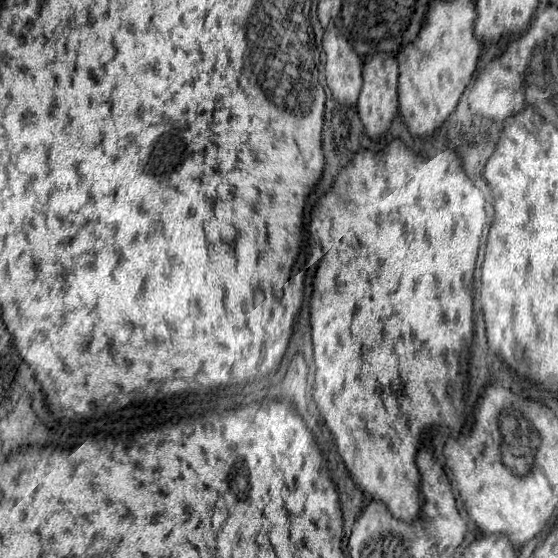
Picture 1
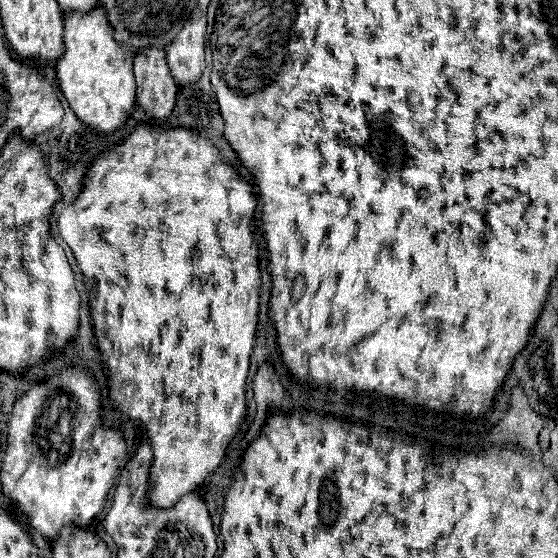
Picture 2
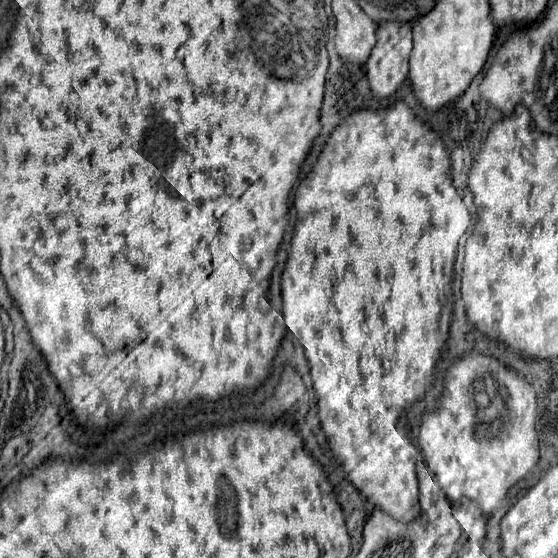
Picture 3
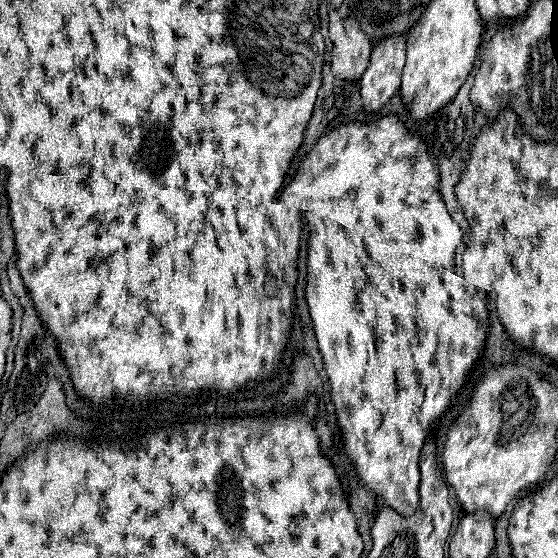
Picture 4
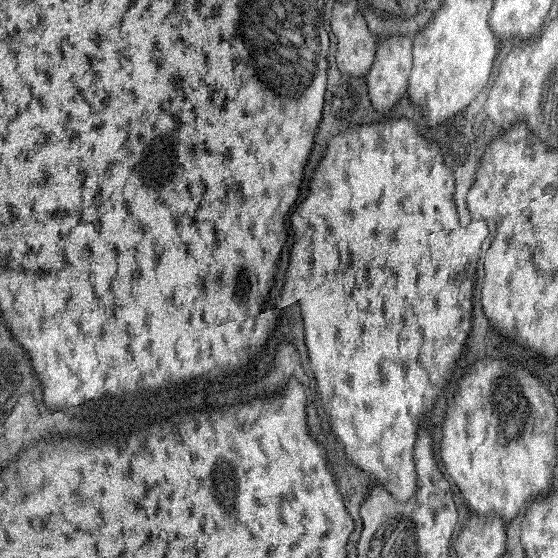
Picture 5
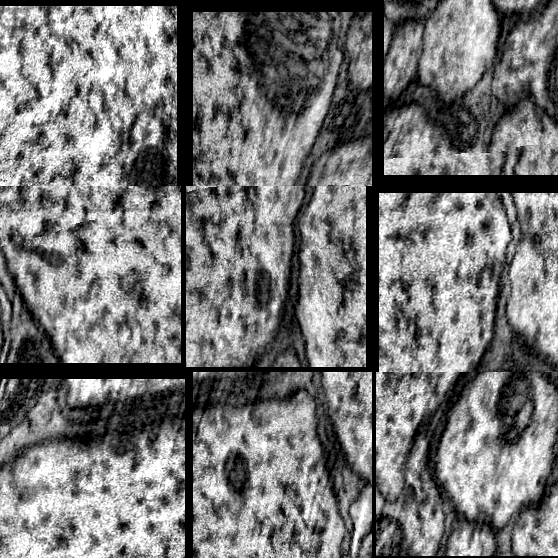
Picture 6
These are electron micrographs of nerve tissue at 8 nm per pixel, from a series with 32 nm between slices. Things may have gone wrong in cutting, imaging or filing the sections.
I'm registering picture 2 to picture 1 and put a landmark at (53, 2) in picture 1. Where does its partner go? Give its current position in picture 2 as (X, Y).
(490, 12)

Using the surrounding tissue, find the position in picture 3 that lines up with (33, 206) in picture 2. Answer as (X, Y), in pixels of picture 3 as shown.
(491, 192)

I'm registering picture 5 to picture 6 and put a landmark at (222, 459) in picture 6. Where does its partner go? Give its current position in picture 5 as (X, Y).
(209, 470)

